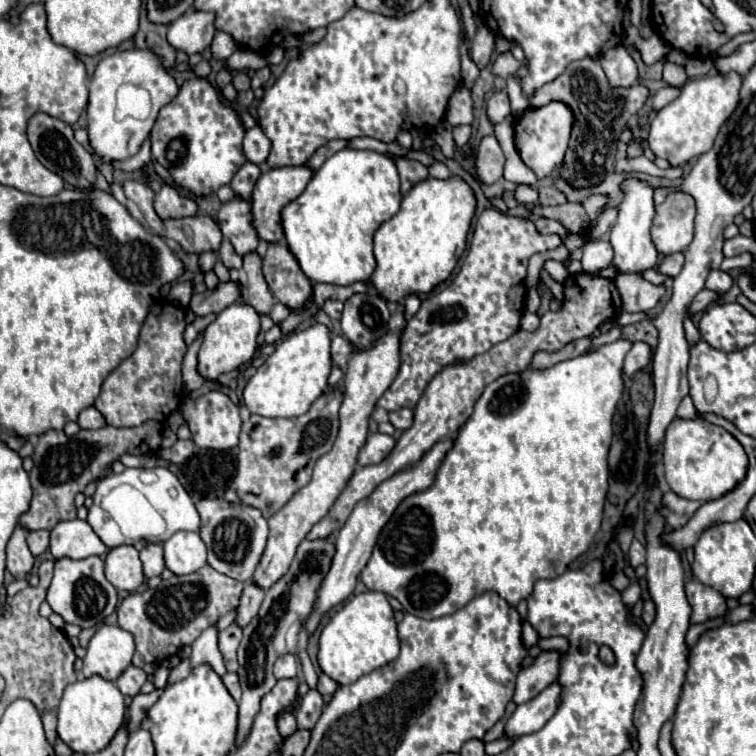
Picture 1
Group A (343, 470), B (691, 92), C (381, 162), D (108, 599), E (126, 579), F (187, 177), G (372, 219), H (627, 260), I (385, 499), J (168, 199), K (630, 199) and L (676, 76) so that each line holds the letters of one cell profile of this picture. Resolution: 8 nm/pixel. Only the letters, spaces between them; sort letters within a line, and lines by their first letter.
A
B
C G
D
E
F
H K
I
J
L

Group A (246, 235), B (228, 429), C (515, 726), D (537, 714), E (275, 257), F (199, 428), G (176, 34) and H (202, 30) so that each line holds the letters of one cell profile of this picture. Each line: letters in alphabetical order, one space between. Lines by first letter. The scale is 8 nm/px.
A
B F
C D
E
G H

